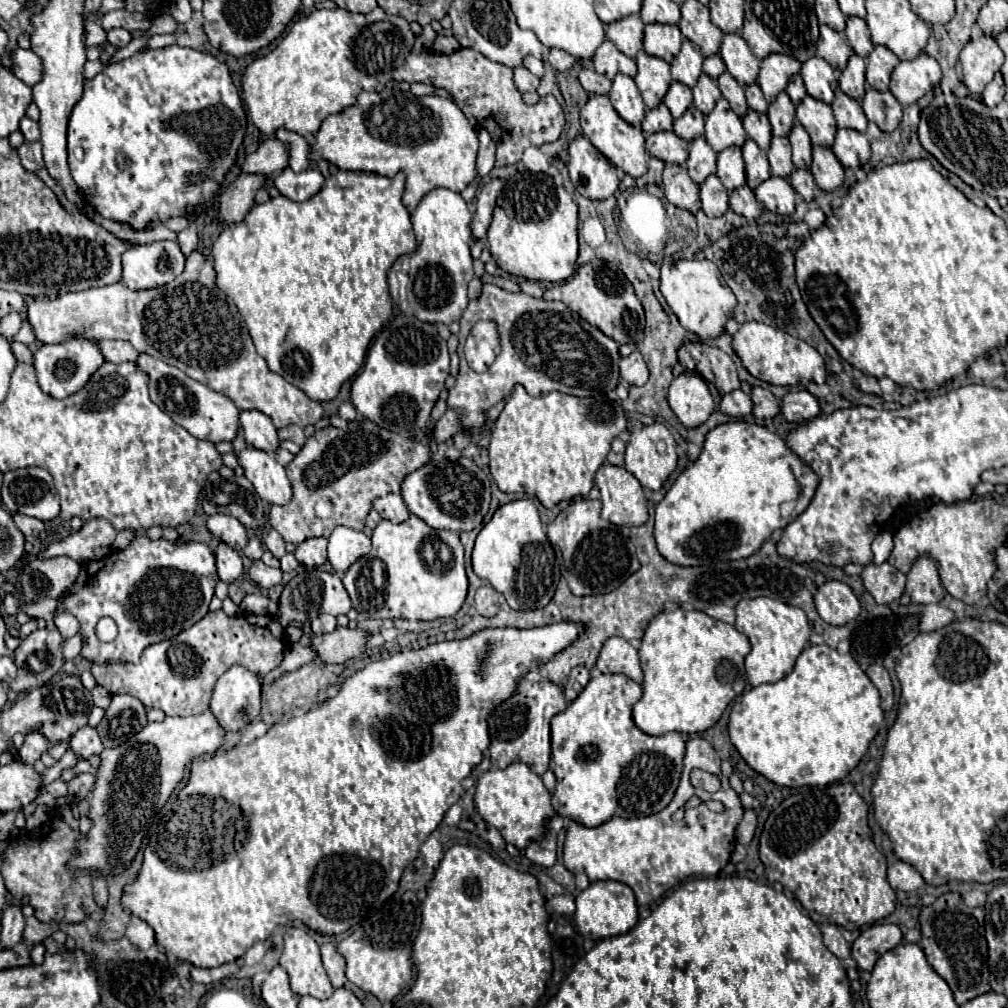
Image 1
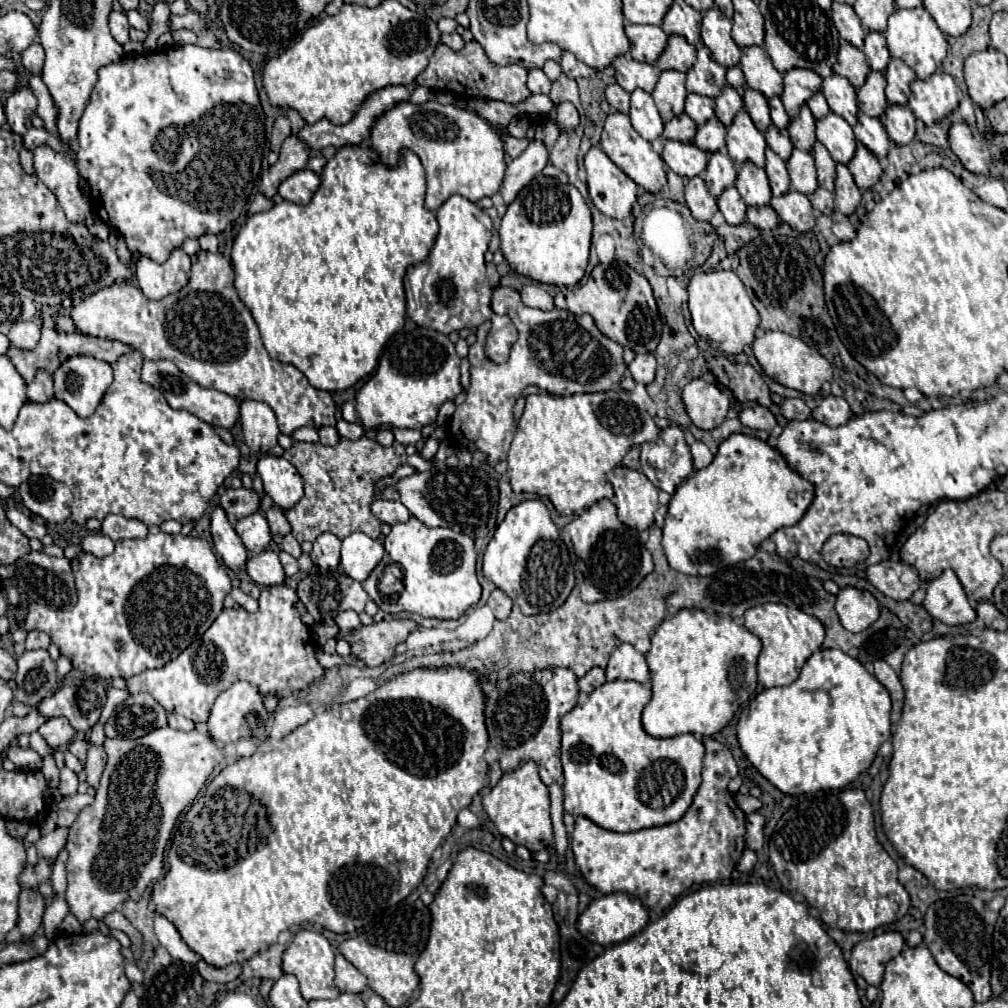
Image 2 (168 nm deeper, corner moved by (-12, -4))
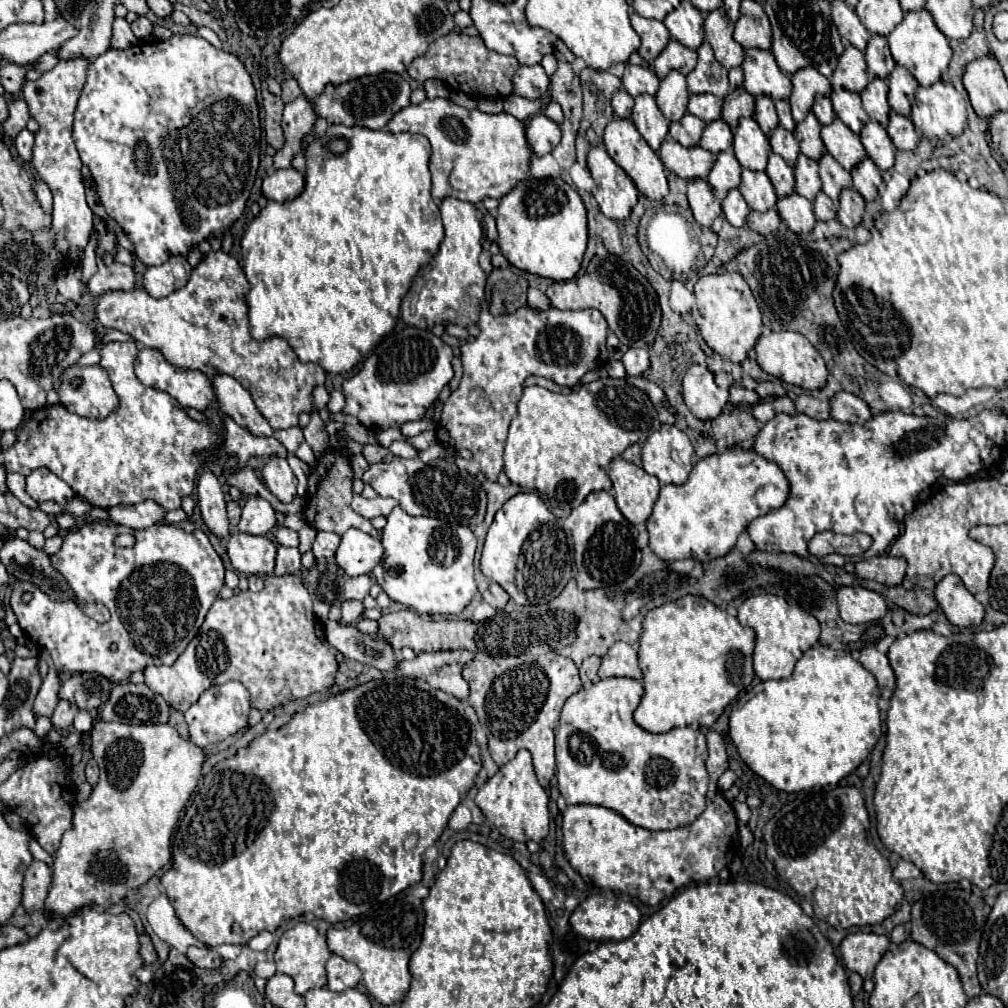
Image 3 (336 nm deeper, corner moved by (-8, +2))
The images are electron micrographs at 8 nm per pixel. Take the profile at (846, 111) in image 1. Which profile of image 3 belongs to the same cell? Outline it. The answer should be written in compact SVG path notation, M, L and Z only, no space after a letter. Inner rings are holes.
M867 122L867 126L861 130L861 142L865 146L867 156L877 164L879 170L893 168L895 164L893 150L895 148L883 126L879 126L877 122Z

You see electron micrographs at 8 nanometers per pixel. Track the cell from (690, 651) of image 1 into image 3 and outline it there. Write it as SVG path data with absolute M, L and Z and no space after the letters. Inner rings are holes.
M683 596L675 602L667 602L659 608L649 610L645 620L643 620L643 634L641 634L641 640L639 640L639 668L643 672L645 694L641 698L641 704L635 710L635 722L647 732L667 732L667 730L677 728L677 726L711 726L723 714L723 710L737 698L737 694L751 686L753 676L755 676L755 672L753 672L753 646L755 646L755 632L749 626L741 626L735 616L723 612L713 602L709 602L701 596Z

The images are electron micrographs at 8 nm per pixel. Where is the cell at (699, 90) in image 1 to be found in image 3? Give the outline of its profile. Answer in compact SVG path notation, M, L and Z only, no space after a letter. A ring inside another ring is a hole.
M737 88L731 90L723 102L723 120L735 130L739 124L739 118L751 118L755 114L755 96L751 96L747 90Z

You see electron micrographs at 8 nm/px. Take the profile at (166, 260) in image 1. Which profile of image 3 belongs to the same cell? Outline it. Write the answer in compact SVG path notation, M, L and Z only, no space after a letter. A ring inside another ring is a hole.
M171 256L161 266L151 266L143 274L143 286L153 298L165 298L171 292L183 288L189 280L191 266L186 258Z

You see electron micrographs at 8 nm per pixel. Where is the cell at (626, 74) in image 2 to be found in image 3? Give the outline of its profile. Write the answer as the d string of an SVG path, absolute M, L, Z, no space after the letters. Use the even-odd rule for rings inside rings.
M627 64L625 74L623 74L623 86L625 90L635 98L639 94L651 94L655 96L655 90L659 88L659 78L655 76L655 72L643 68L643 66L633 66Z

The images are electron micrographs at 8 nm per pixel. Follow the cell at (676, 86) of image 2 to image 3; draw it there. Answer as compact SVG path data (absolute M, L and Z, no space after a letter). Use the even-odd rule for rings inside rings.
M677 70L669 72L667 78L661 80L655 100L667 120L671 122L681 120L683 114L687 112L687 102L689 102L689 90L687 90L685 76L679 74Z

